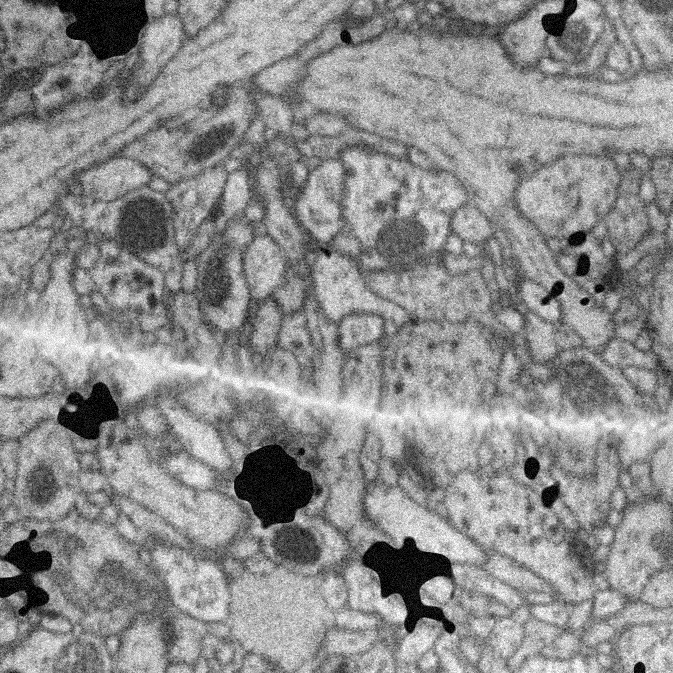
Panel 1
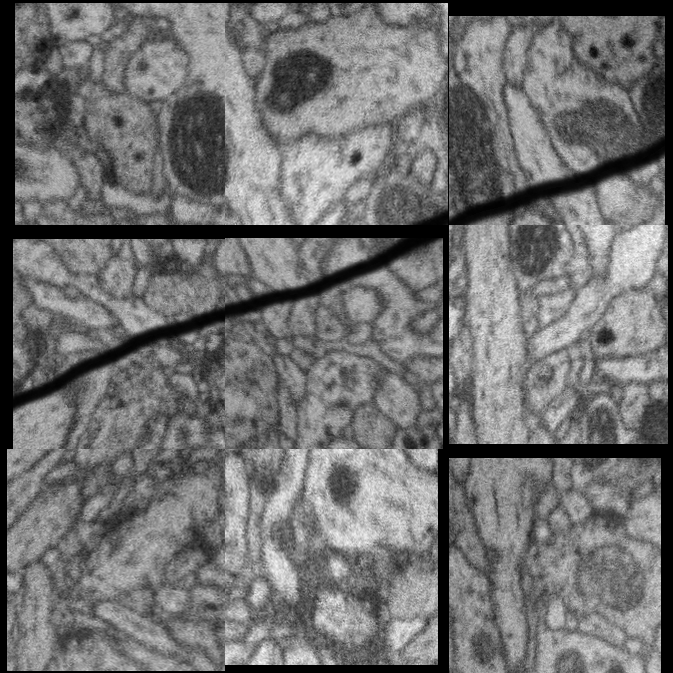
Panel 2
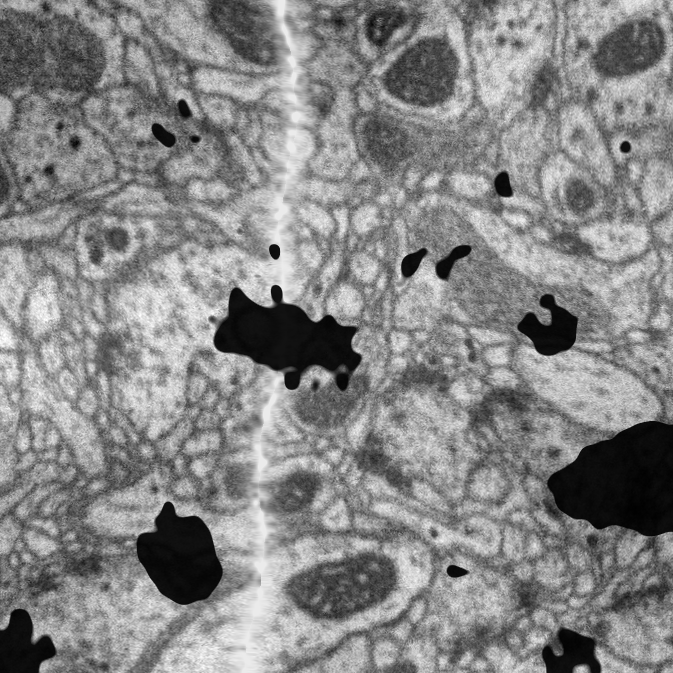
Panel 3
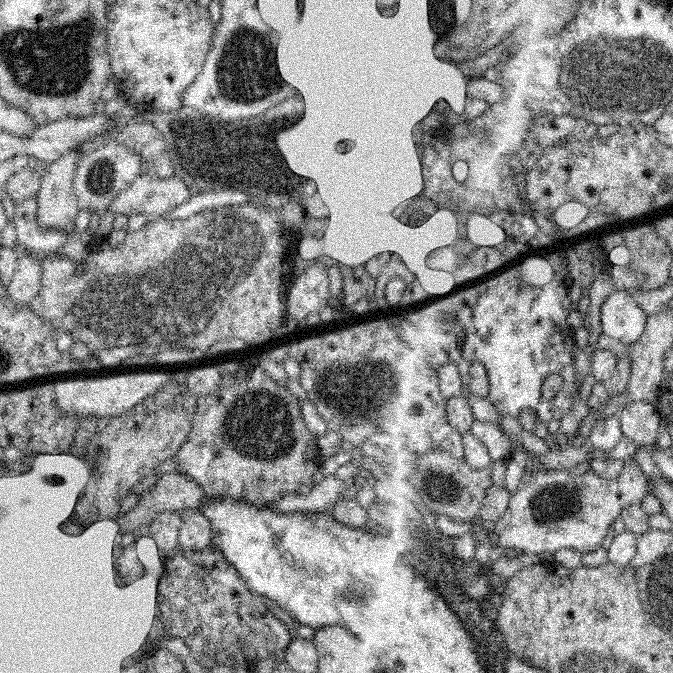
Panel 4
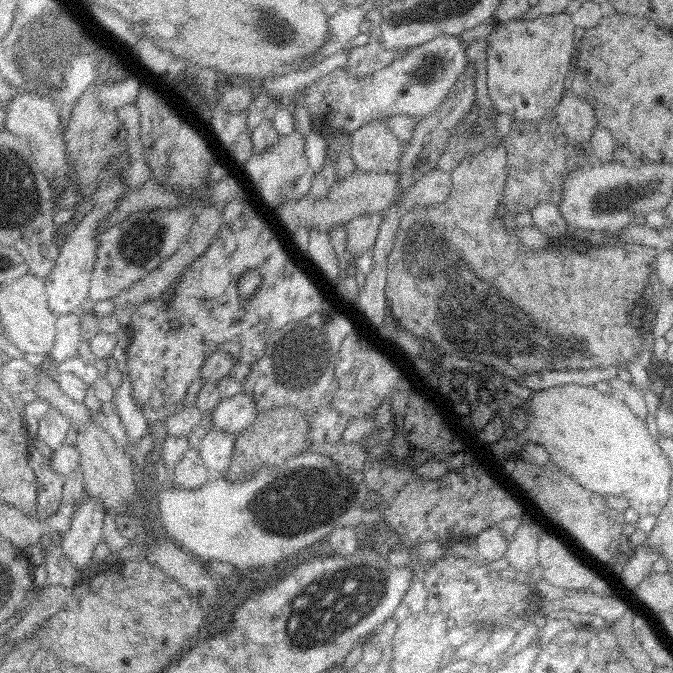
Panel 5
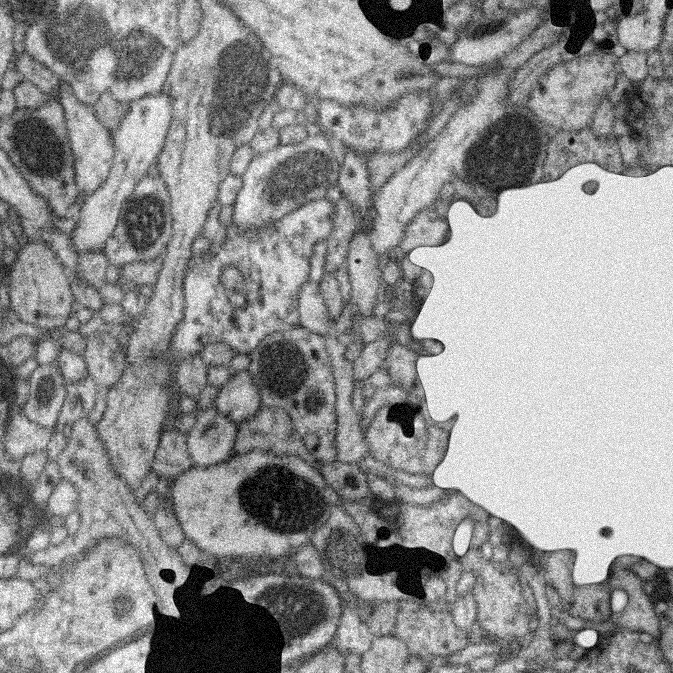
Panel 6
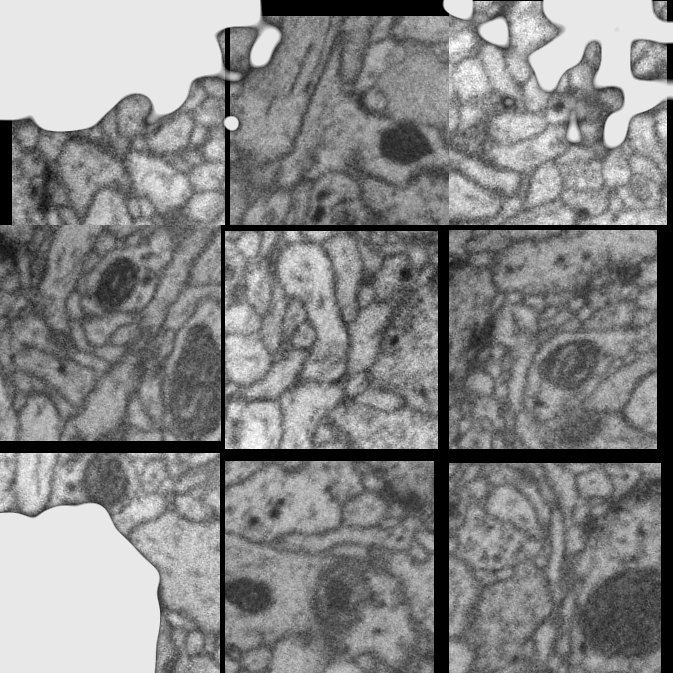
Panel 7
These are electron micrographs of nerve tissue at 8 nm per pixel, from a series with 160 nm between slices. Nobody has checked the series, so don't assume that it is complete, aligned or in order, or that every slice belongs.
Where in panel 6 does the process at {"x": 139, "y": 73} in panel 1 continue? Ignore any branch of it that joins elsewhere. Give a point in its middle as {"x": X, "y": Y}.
{"x": 139, "y": 142}

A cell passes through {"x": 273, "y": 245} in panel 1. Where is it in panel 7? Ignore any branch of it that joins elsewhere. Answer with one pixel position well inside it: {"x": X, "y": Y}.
{"x": 247, "y": 360}

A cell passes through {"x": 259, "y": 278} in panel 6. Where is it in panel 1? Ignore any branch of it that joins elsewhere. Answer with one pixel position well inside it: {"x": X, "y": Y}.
{"x": 319, "y": 208}

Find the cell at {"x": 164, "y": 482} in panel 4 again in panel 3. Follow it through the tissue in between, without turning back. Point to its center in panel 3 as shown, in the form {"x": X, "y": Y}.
{"x": 489, "y": 484}

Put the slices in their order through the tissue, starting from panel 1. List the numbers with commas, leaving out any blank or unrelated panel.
1, 7, 2, 6, 5, 3, 4

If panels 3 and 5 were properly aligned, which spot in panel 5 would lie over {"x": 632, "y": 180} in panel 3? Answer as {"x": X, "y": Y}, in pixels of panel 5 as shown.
{"x": 643, "y": 186}

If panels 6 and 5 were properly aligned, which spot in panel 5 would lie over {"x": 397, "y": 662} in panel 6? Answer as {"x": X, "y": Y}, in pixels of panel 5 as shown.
{"x": 446, "y": 631}

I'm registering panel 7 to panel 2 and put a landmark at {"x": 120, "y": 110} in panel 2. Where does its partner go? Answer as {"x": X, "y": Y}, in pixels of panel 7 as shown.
{"x": 393, "y": 668}

